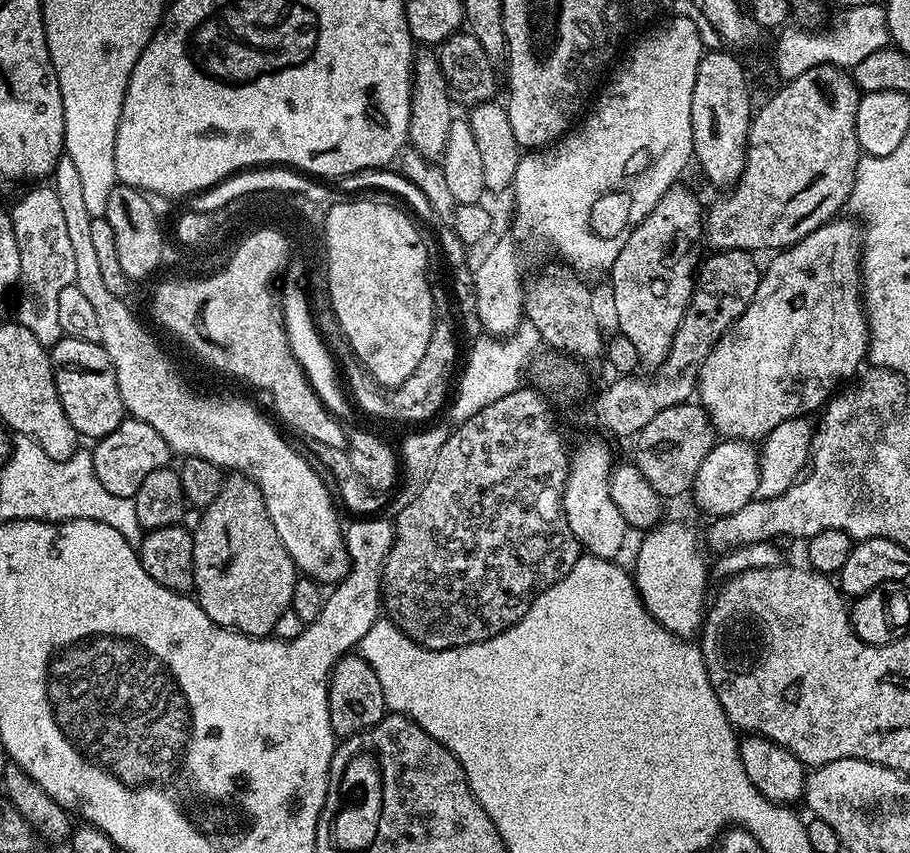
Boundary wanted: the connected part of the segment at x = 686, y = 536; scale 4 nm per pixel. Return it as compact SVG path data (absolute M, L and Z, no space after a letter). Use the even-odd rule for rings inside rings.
M671 518L665 519L663 522L656 525L655 528L645 531L643 533L644 541L640 544L640 549L636 552L636 572L634 571L634 583L636 585L636 592L640 595L640 601L646 606L646 610L649 614L657 620L666 630L670 630L676 636L682 636L685 638L692 638L699 633L706 615L706 599L704 595L708 592L708 560L705 549L702 547L701 537L696 536L696 532L688 524L683 524L680 520L671 520Z

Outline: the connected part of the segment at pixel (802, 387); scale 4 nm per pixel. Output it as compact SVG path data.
M840 219L829 220L827 224L822 225L818 230L814 230L806 238L802 238L796 244L791 244L789 248L777 251L769 259L773 260L769 262L768 268L766 264L763 269L758 282L758 290L754 290L754 298L750 302L750 306L746 306L744 313L729 326L726 334L722 334L722 338L712 347L710 354L702 362L700 377L696 379L698 403L708 413L708 420L711 421L717 437L726 440L763 441L764 437L770 434L770 430L774 430L774 426L782 426L782 422L787 420L811 417L811 412L813 414L819 413L824 405L832 399L837 389L845 382L851 381L861 371L868 354L868 317L862 299L862 273L860 270L862 232L855 219Z

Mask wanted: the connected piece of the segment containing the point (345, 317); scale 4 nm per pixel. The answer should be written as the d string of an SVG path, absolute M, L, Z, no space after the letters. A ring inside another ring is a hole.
M366 198L341 199L333 204L324 219L322 237L328 247L326 287L340 331L353 356L364 365L368 375L378 385L391 389L414 374L430 343L434 314L432 288L428 285L428 248L419 230L412 225L412 216L407 211L399 212L392 204L362 199Z

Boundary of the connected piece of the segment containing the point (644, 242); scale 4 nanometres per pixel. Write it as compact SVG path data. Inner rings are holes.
M673 185L662 196L651 214L635 227L615 259L614 266L608 271L608 278L612 282L614 314L619 326L617 329L637 348L639 367L644 370L654 370L662 366L666 354L669 353L674 334L685 317L686 306L692 297L695 275L702 258L700 244L702 248L704 206L694 193L682 185Z

